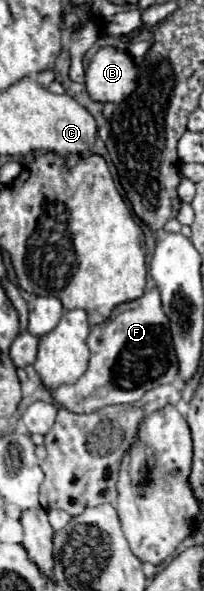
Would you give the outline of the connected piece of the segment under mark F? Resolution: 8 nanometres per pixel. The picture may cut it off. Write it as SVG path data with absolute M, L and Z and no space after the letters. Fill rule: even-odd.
M157 288L147 290L137 300L115 306L107 322L91 328L87 344L91 350L87 372L75 384L57 388L51 394L55 402L71 412L89 414L109 404L137 402L147 390L159 384L171 384L177 376L169 320L161 308Z

